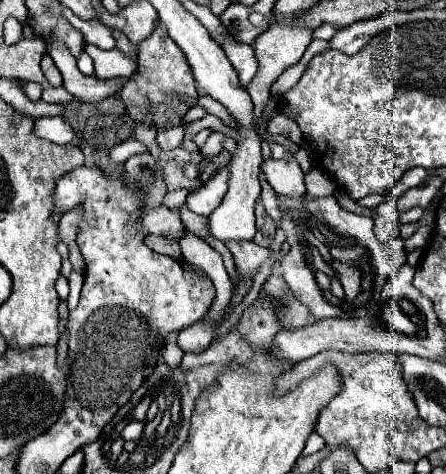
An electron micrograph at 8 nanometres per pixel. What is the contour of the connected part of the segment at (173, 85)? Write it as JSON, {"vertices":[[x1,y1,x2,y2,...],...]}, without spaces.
{"vertices":[[158,23,156,29,152,31,152,35,138,45,138,73,136,73,136,81,128,81,128,85,124,85,124,89,120,91,120,99,124,101,128,113,130,113,130,109,140,107,140,105,170,103,182,115,190,107,180,103,176,99,176,93,198,97,196,95,196,87,194,87,194,77,192,77,192,71,188,69,188,63,184,61,184,55,180,53,180,49,176,49,176,43,168,37,164,25]]}

